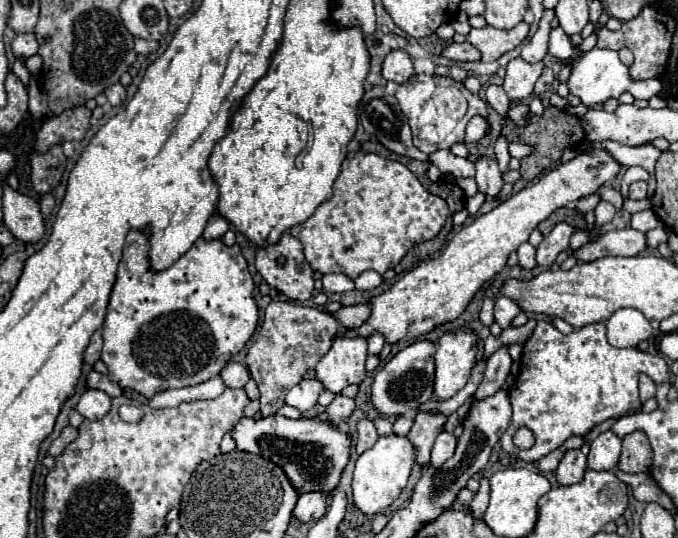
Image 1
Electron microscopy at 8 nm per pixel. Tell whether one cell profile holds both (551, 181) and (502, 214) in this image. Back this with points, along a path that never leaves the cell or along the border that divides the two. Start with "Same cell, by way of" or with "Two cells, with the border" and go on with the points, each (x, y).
Same cell, by way of (522, 216)

